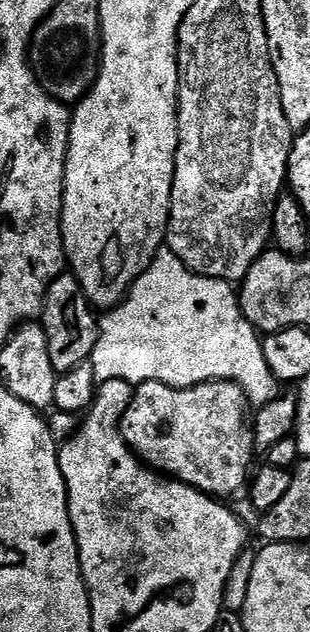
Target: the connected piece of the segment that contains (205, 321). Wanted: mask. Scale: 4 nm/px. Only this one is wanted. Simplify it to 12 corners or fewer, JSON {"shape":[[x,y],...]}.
{"shape":[[162,248],[102,313],[99,382],[276,396],[236,289]]}

